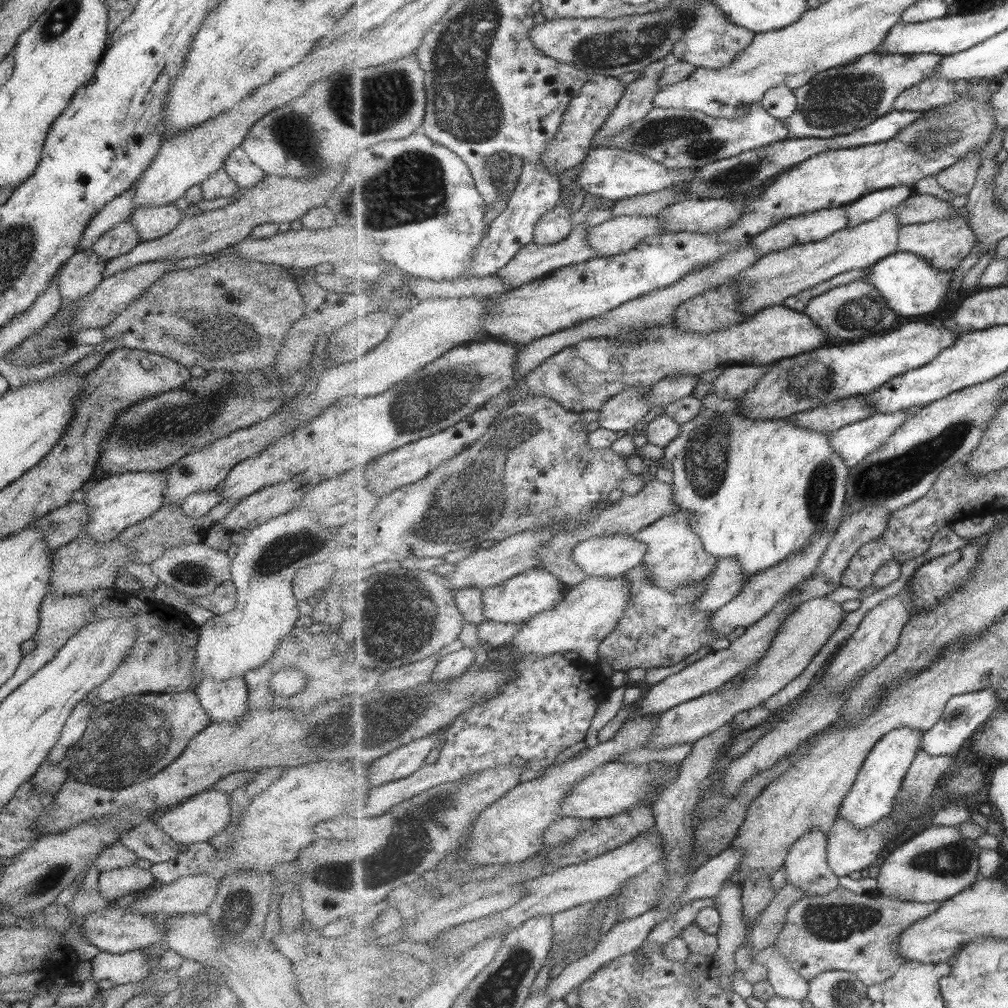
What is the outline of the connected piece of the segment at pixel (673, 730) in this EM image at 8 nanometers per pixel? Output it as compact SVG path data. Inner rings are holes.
M828 595L814 597L805 602L785 622L780 635L776 635L774 638L772 648L758 663L758 667L752 675L746 675L740 681L731 682L732 687L720 687L717 691L679 704L676 708L663 713L660 716L660 725L652 737L650 748L666 750L672 746L697 743L706 736L712 736L728 722L733 722L737 714L760 707L762 703L770 700L772 696L776 696L778 692L782 692L792 680L796 680L810 668L814 656L828 644L832 634L842 626L847 614L842 603L830 599Z

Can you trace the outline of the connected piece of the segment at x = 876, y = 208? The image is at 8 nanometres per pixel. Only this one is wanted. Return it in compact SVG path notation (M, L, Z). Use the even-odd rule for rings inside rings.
M900 185L896 188L886 188L863 196L860 200L849 205L850 228L880 218L884 212L900 206L914 194L914 188Z

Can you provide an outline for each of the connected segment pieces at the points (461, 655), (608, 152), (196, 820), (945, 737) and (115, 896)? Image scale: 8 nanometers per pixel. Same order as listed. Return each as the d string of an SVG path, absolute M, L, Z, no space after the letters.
M464 646L458 651L444 656L438 665L438 669L436 669L436 673L432 675L432 682L448 684L448 680L454 680L454 678L466 674L476 664L476 649L476 647Z
M608 146L592 148L586 160L578 167L574 182L582 184L589 194L596 194L611 200L625 199L641 194L660 192L666 188L685 184L696 177L697 167L666 168L662 162L654 160L640 152L630 152L624 148L610 148Z
M208 789L154 817L154 822L173 842L187 845L206 842L219 836L232 822L230 793Z
M992 688L968 694L954 695L954 698L946 706L946 712L942 720L939 720L938 724L924 735L922 749L934 754L934 756L962 757L965 747L971 743L975 733L988 722L988 719L994 715L1000 705L1002 705L1002 700L998 698L996 690L992 690Z
M135 864L99 874L99 893L108 900L118 903L131 894L147 891L155 884L157 881L150 870L144 870Z

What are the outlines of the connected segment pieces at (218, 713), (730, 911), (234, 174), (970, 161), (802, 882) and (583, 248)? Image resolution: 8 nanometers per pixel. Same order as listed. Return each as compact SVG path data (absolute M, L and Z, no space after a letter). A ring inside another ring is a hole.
M243 675L220 682L204 678L193 689L213 722L238 722L250 711L248 687Z
M730 878L724 886L722 893L716 900L716 908L722 913L724 925L719 932L720 949L715 958L722 965L722 988L734 990L734 976L738 972L737 953L743 948L746 940L746 921L743 885Z
M241 146L236 147L226 157L223 167L226 169L226 173L244 189L252 188L266 175L264 169L256 166L248 158L246 151Z
M982 150L970 152L968 156L964 156L962 162L958 162L938 175L940 184L955 196L969 195L978 182L983 165L982 159L984 162Z
M819 831L804 836L787 858L786 885L799 887L806 895L828 896L839 889L840 878L830 867L829 834Z
M590 222L578 224L572 231L572 234L558 244L538 244L536 242L528 244L519 253L518 256L508 266L504 267L497 276L500 276L506 286L514 286L518 288L535 280L547 277L552 272L561 268L566 268L575 264L582 264L588 262L590 259L598 257L596 248L590 244L590 229L592 229Z

